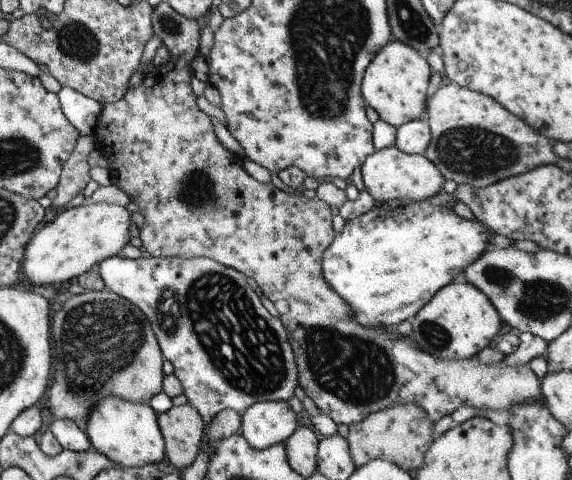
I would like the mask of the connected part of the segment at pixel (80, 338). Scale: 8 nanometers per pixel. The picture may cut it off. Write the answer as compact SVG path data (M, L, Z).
M111 290L85 291L63 302L62 309L52 318L50 330L52 354L52 386L48 388L48 406L55 420L68 418L81 427L85 426L90 410L106 396L130 399L138 404L149 403L162 391L162 347L158 336L152 332L151 322L139 306Z

